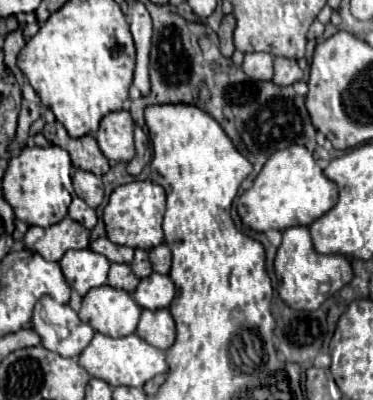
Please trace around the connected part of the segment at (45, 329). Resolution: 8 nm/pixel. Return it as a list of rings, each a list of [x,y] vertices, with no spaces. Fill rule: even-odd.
[[[51,297],[37,301],[33,327],[39,333],[43,347],[61,357],[79,357],[95,335],[95,331],[83,323],[69,305],[61,305]]]

